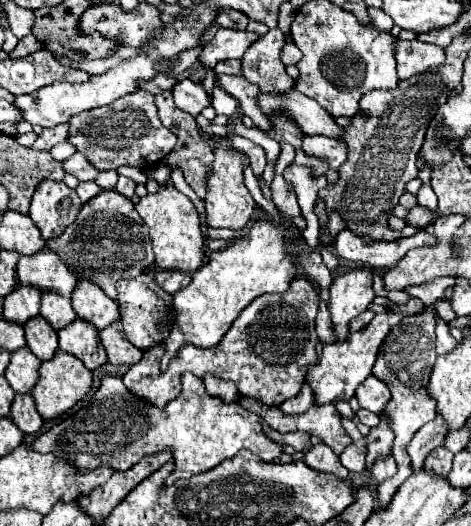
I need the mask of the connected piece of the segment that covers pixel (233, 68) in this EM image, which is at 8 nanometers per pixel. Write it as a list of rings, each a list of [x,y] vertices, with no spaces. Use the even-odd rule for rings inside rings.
[[[228,60],[226,64],[224,64],[224,62],[220,62],[220,64],[214,68],[214,72],[218,72],[218,74],[242,76],[242,74],[240,74],[240,72],[242,72],[242,62],[240,62],[240,60]]]

